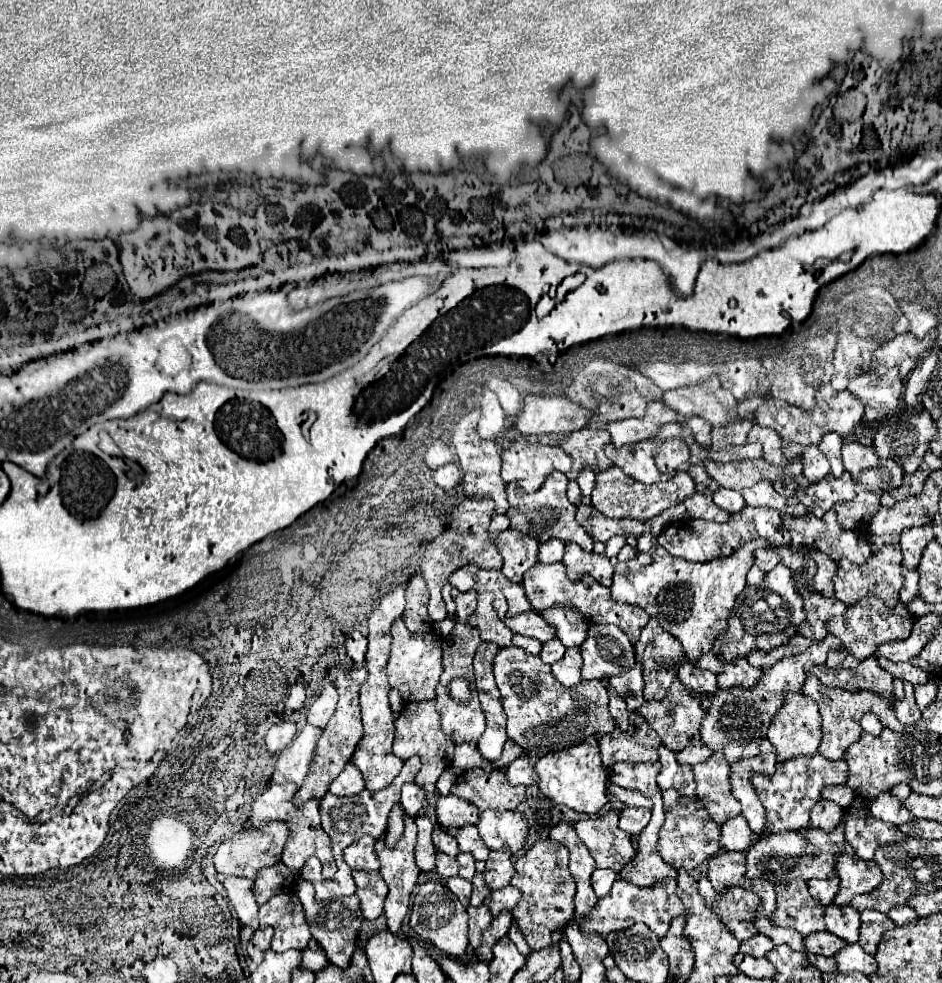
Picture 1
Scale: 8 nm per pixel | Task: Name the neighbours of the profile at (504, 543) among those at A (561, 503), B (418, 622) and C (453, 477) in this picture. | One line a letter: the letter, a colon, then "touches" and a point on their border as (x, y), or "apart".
A: touches (525, 534)
B: apart
C: apart

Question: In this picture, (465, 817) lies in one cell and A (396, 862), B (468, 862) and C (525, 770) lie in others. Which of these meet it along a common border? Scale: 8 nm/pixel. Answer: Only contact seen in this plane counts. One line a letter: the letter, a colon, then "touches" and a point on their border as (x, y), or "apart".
A: apart
B: apart
C: apart

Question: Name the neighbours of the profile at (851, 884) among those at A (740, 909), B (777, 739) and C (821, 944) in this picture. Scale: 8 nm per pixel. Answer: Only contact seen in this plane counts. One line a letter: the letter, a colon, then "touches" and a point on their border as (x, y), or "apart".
A: apart
B: apart
C: apart

